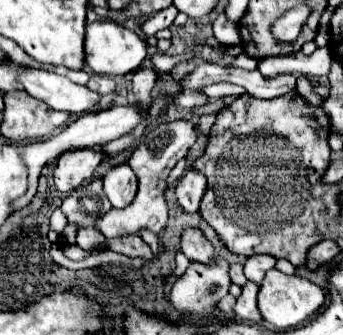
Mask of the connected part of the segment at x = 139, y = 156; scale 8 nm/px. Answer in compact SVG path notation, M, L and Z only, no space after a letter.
M171 121L171 123L157 123L153 129L147 129L139 145L133 149L129 157L129 165L139 179L139 191L133 203L125 209L111 209L107 211L101 221L97 223L97 231L101 231L107 239L123 237L129 233L137 233L139 229L151 229L159 233L167 225L167 203L165 203L165 179L169 177L171 169L187 157L189 149L197 141L197 131L191 121Z

